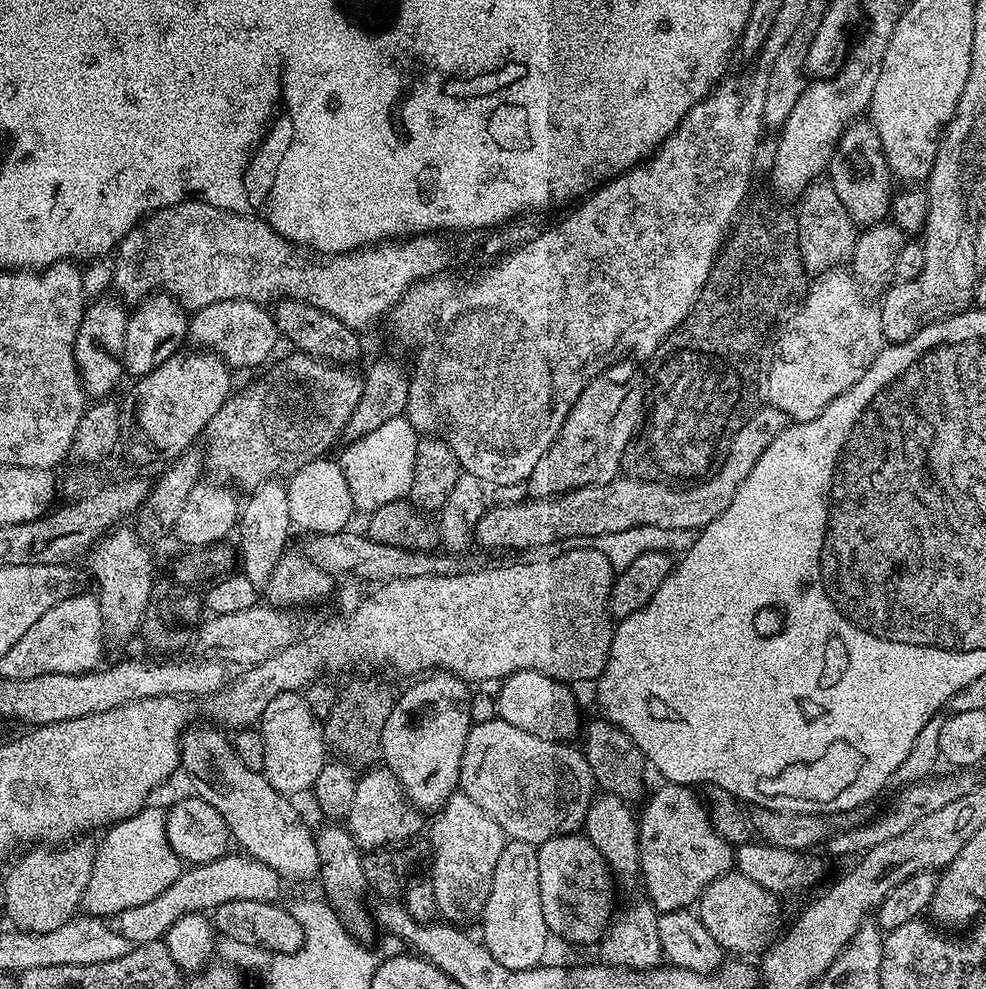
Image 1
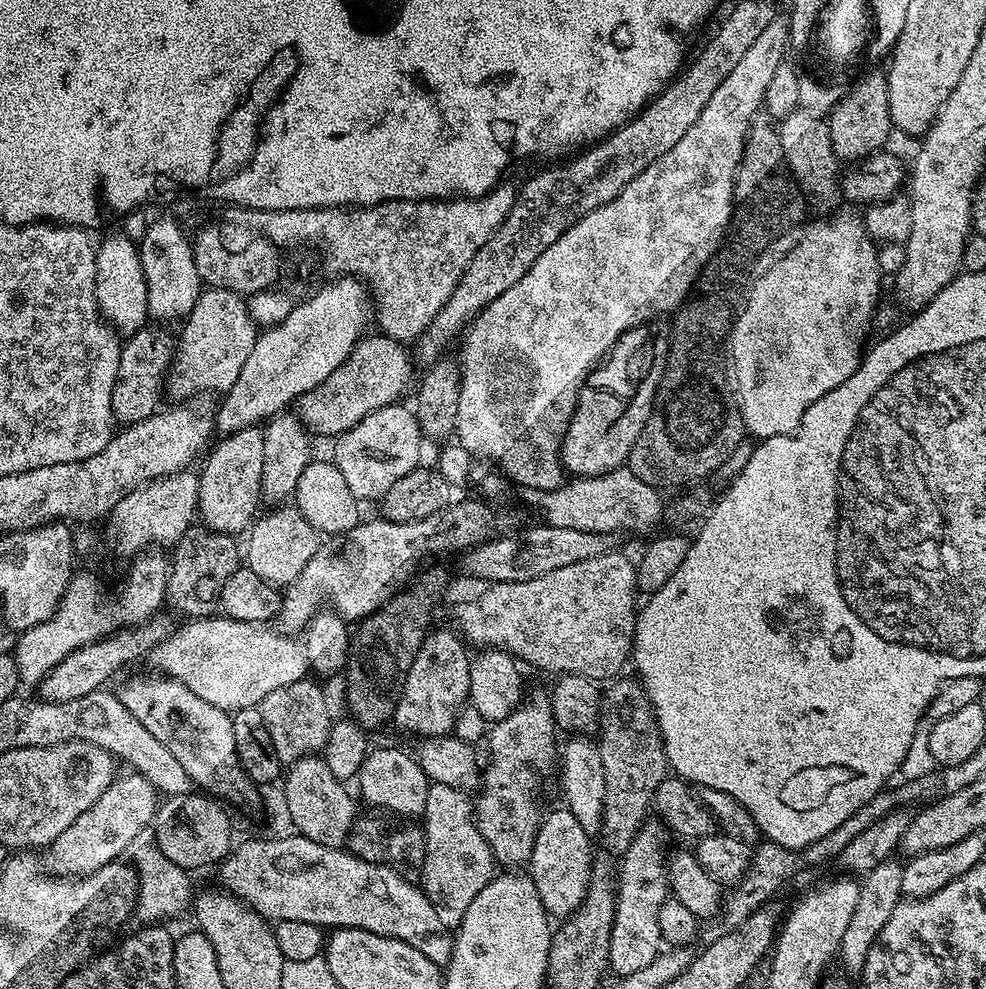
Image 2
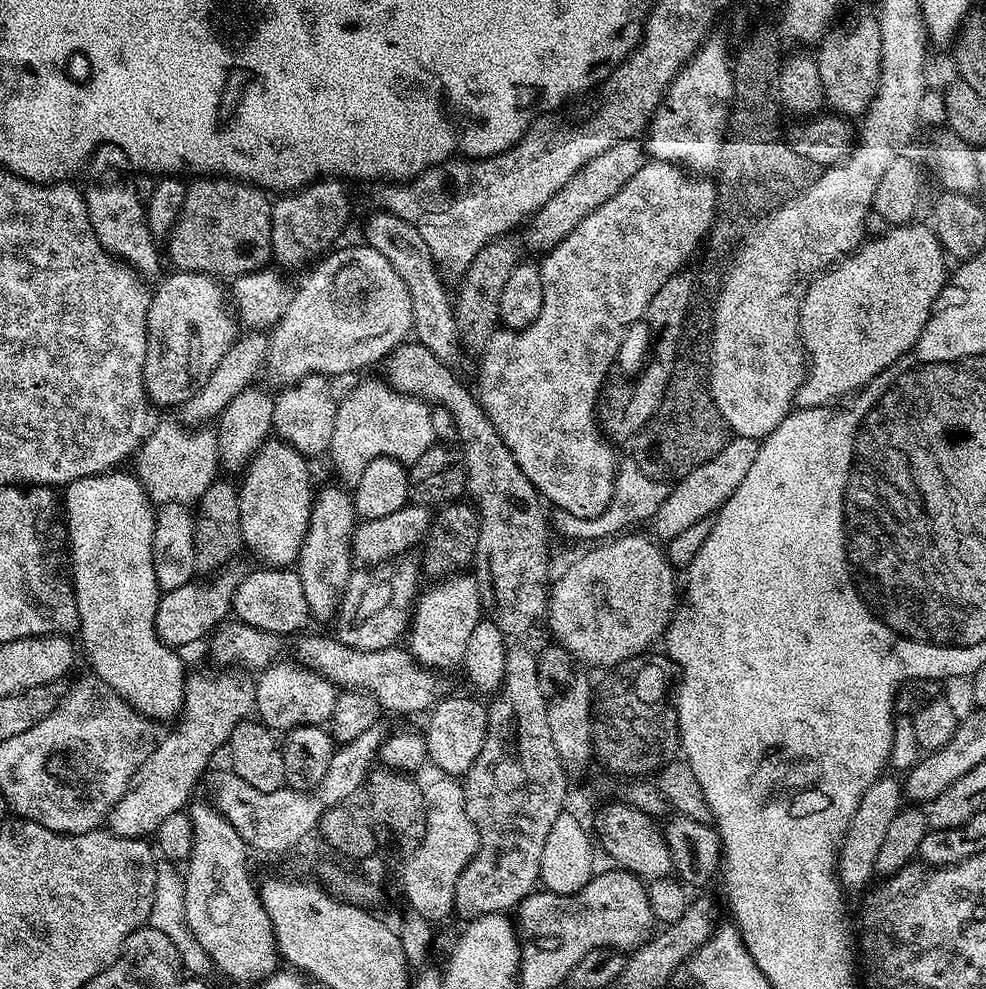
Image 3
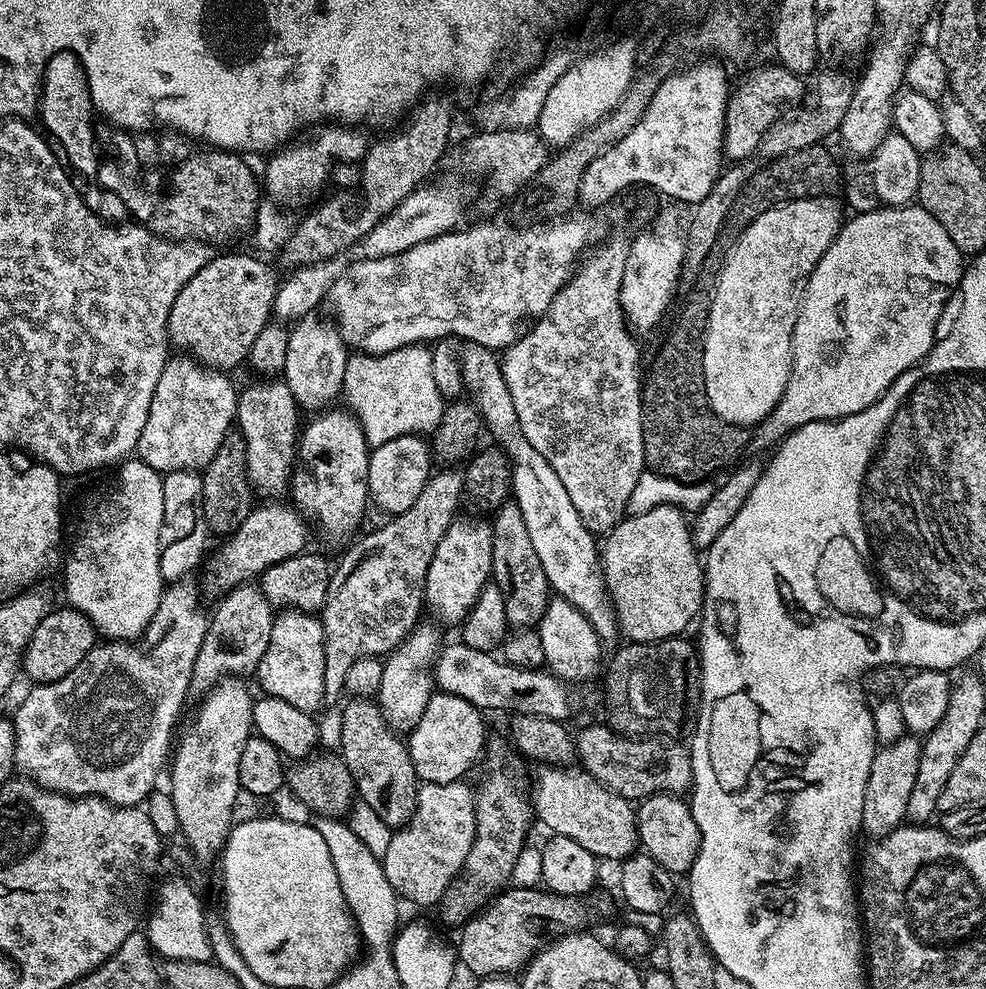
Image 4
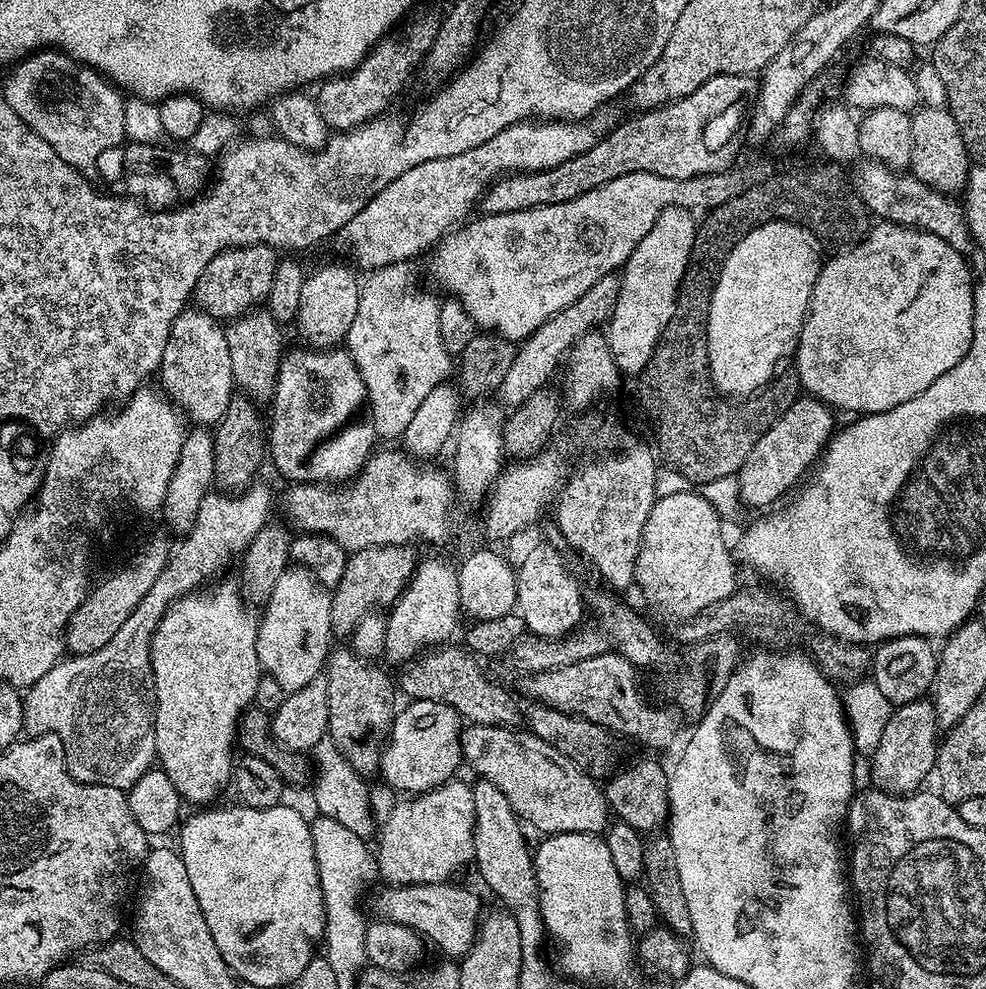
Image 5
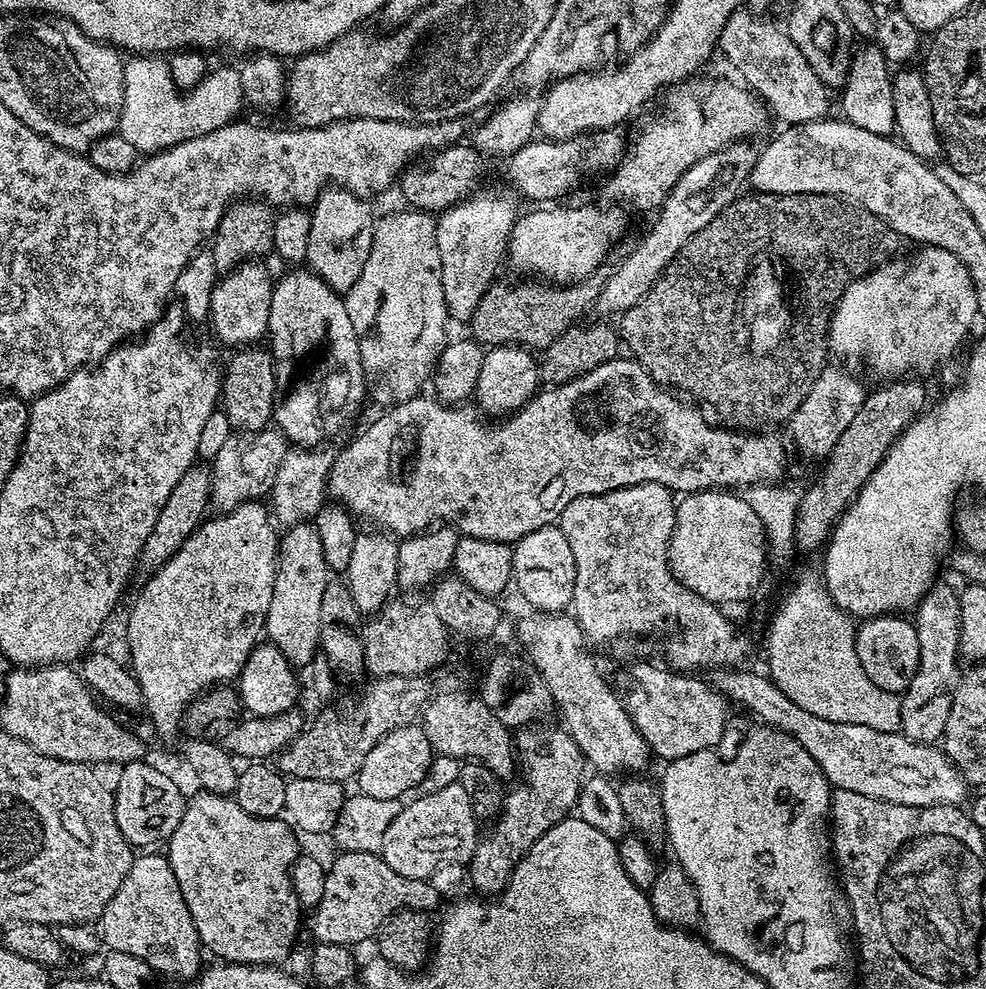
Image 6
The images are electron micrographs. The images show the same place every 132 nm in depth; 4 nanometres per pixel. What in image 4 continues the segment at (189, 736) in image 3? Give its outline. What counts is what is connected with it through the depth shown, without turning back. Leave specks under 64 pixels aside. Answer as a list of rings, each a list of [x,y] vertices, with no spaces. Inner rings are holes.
[[[252,582],[239,584],[221,600],[224,601],[217,606],[216,613],[211,613],[206,638],[202,638],[202,650],[194,658],[192,688],[196,690],[212,688],[225,678],[244,678],[247,672],[248,675],[255,673],[262,654],[266,654],[266,646],[270,646],[274,609],[259,586]]]

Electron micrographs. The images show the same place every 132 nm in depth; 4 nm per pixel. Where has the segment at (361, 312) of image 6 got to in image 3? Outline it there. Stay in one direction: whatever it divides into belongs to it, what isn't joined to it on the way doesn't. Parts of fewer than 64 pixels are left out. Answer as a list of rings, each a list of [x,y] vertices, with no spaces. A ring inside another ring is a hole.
[[[383,379],[364,380],[357,388],[349,390],[336,405],[334,414],[334,438],[330,449],[332,464],[340,471],[339,483],[354,486],[362,478],[366,466],[380,462],[396,460],[398,463],[411,466],[428,448],[433,447],[436,435],[430,427],[430,408],[422,400],[407,396],[405,392],[395,392]]]

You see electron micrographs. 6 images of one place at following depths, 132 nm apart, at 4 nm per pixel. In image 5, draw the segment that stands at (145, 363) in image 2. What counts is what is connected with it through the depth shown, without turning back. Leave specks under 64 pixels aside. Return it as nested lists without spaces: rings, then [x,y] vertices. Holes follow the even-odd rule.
[[[265,244],[228,248],[217,254],[210,266],[206,266],[206,270],[202,270],[202,278],[198,278],[196,283],[195,303],[216,320],[231,322],[237,316],[253,311],[254,306],[263,305],[267,301],[277,263],[277,249]]]

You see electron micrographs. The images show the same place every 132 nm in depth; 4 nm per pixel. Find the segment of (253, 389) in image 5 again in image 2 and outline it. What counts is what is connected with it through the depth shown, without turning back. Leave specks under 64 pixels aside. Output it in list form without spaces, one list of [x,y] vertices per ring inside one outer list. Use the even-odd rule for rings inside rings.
[[[295,506],[273,508],[276,508],[273,512],[265,511],[257,515],[247,533],[246,566],[266,584],[287,586],[294,582],[294,578],[298,578],[298,574],[302,574],[302,566],[306,566],[306,562],[314,558],[314,554],[320,549],[322,536],[314,530],[314,526],[310,526],[310,522],[306,522],[306,518]]]

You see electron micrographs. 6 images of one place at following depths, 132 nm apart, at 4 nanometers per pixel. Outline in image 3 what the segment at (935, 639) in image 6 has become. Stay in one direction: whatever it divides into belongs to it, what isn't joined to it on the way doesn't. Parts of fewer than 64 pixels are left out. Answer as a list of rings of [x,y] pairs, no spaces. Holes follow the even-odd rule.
[[[882,774],[868,787],[866,794],[862,794],[862,802],[858,802],[858,810],[854,818],[850,818],[850,826],[844,835],[840,857],[836,863],[836,874],[845,889],[864,887],[867,889],[873,883],[876,876],[878,850],[886,839],[886,830],[890,827],[890,822],[894,822],[894,818],[901,810],[904,800],[901,781],[888,775]]]

